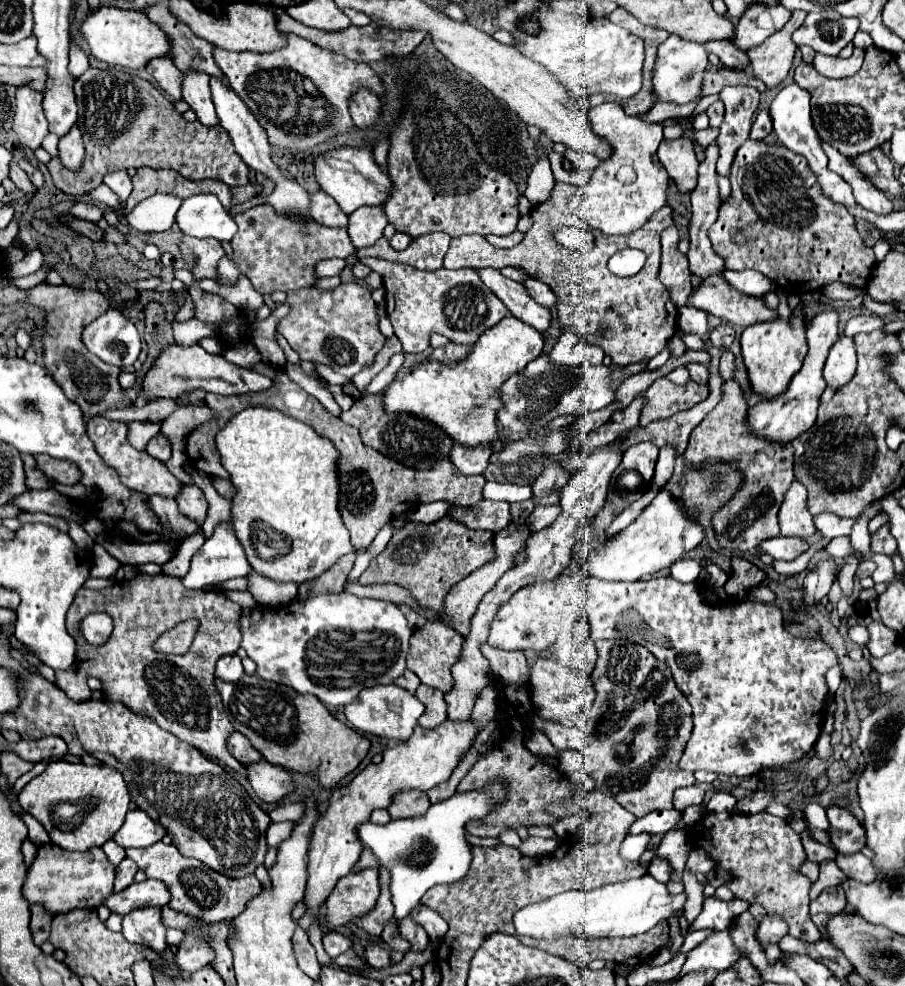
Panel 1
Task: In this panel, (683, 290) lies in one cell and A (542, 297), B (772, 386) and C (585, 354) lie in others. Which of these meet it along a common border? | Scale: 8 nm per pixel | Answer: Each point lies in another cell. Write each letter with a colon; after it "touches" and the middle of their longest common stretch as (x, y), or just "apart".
A: apart
B: apart
C: apart

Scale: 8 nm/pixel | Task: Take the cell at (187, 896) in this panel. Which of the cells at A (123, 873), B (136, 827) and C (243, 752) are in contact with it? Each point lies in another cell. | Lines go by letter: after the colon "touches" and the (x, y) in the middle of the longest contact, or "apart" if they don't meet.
A: touches (133, 861)
B: touches (142, 847)
C: apart

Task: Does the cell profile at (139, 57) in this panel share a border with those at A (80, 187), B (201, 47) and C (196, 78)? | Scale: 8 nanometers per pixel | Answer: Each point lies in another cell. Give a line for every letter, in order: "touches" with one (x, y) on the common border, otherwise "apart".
A: touches (125, 68)
B: touches (159, 29)
C: apart

